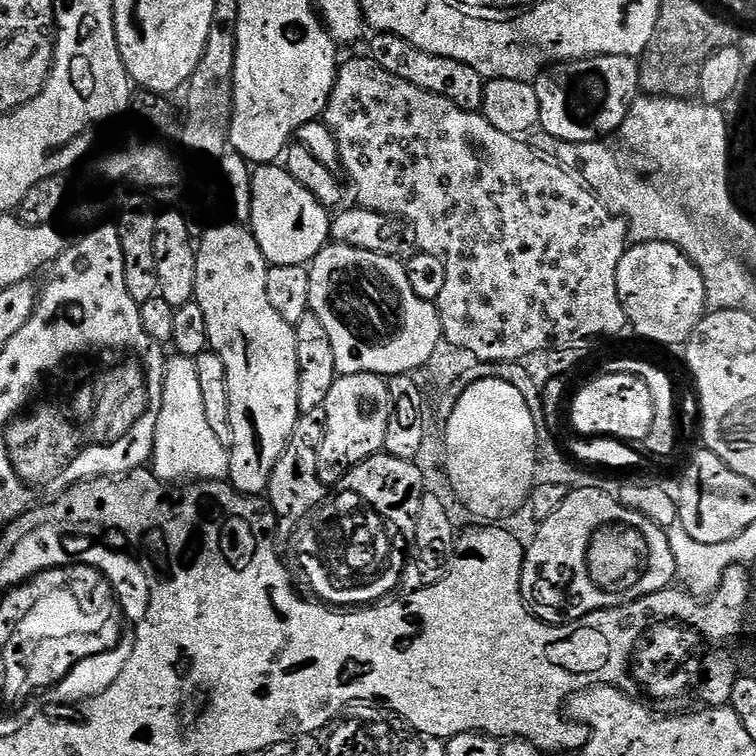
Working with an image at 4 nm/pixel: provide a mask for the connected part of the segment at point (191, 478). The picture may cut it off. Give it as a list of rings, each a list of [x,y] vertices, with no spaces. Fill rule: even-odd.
[[[173,355],[164,369],[162,408],[154,434],[151,471],[165,482],[195,482],[197,480],[224,480],[228,474],[230,449],[218,442],[206,419],[202,403],[202,389],[198,382],[198,366],[191,356]]]

